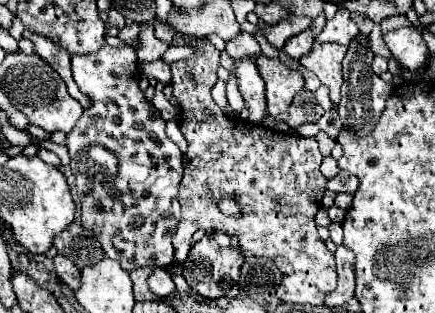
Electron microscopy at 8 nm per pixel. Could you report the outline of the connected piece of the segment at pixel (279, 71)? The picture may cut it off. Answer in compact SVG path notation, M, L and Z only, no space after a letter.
M263 53L255 59L257 71L267 85L267 111L273 117L283 115L295 93L303 87L303 77L299 71L293 71L281 63L281 59L269 59Z

